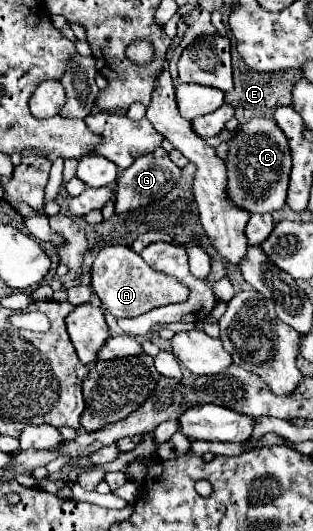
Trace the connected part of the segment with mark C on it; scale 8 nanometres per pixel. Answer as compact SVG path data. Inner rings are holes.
M254 117L244 125L242 131L234 133L228 141L230 151L226 159L228 167L228 195L238 205L250 213L272 213L286 203L288 179L290 179L290 147L282 129L272 119Z

